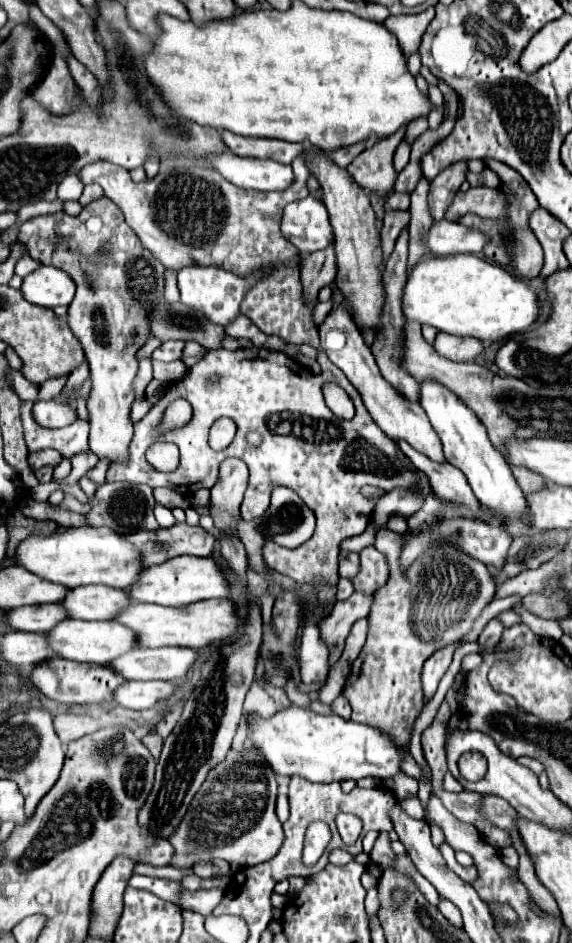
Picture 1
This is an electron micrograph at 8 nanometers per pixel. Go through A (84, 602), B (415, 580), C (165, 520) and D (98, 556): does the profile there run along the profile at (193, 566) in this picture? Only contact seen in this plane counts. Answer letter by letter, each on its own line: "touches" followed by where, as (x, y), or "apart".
A: touches (128, 595)
B: apart
C: apart
D: touches (136, 578)

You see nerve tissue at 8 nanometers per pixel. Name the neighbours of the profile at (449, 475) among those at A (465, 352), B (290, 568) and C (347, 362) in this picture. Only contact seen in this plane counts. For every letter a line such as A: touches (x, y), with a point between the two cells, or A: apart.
A: apart
B: touches (406, 456)
C: touches (420, 451)

